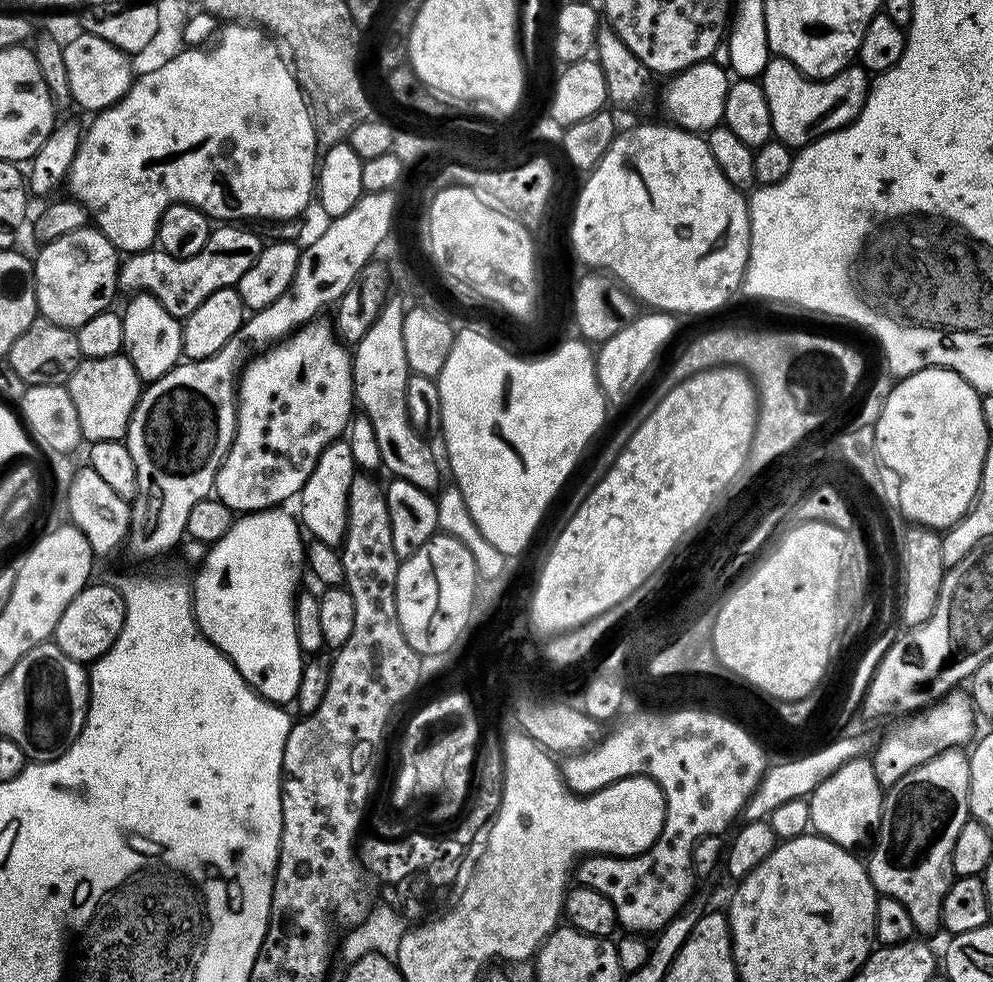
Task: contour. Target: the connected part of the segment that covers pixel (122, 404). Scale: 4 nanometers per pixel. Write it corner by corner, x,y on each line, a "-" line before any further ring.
117,354
110,358
81,359
66,387
74,402
74,410
78,410
78,426
85,441
124,440
127,437
128,423
142,391
140,376
127,356

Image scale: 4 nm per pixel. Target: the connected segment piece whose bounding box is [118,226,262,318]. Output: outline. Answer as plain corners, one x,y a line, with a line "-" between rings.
216,226
210,235
206,246
198,254
190,258
174,258
159,250
138,252
127,257
128,265
121,267
119,279
128,288
143,290
156,297
157,302
172,316
187,318
210,294
223,288
236,285
254,266
262,247
262,241
252,232
247,232
244,226

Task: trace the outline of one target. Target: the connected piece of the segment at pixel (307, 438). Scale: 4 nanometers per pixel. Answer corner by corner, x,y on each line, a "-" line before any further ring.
309,322
297,327
287,338
273,343
264,350
269,352
254,357
245,366
240,384
238,380
232,444
230,440
216,472
214,485
215,499
221,500
233,513
264,512
267,508
283,505
283,500
291,496
292,499
299,497
318,458
331,444
337,443
349,427
354,415
352,358
349,349
339,339
332,340
333,325
320,323

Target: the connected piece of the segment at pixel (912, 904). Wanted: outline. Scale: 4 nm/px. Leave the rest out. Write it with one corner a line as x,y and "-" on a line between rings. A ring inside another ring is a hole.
960,750
941,751
939,756
895,780
884,798
884,813
874,840
876,849
866,860
868,877
880,896
889,896
906,906
917,933
941,927
942,902
954,879
954,842
958,842
958,830
970,818
968,761
969,757

